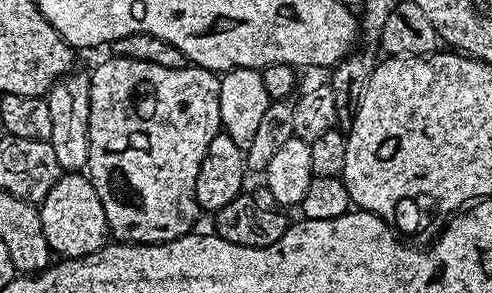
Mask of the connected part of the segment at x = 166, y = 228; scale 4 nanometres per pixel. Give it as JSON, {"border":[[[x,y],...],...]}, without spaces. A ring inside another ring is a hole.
{"border":[[[107,57],[107,62],[102,62],[95,68],[94,74],[89,75],[90,79],[90,115],[88,116],[88,160],[85,169],[88,171],[90,182],[96,188],[96,196],[100,196],[100,204],[104,204],[104,216],[108,216],[110,234],[118,242],[171,242],[177,238],[183,238],[186,234],[195,229],[194,221],[200,215],[200,207],[196,200],[196,176],[200,176],[200,164],[204,164],[204,152],[208,152],[208,144],[212,144],[212,136],[216,136],[222,130],[222,117],[220,116],[220,78],[213,70],[205,70],[202,66],[187,64],[184,68],[164,68],[160,64],[152,64],[144,60],[128,60],[127,58]]]}

